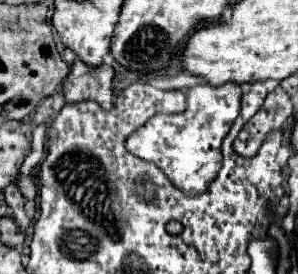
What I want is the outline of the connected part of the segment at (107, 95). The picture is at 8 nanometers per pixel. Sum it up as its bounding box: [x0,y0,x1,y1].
[63,59,113,109]

